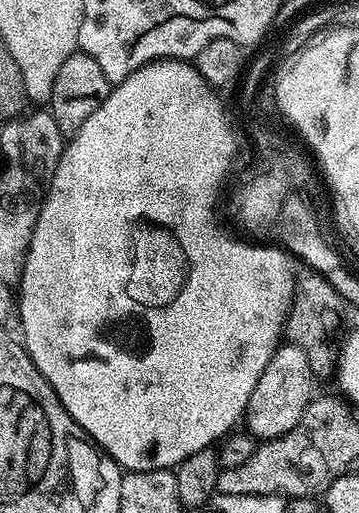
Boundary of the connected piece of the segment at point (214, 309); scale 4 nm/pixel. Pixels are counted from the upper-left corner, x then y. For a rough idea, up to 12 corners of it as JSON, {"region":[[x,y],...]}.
{"region":[[146,62],[64,145],[21,341],[120,468],[246,415],[333,284],[211,222],[231,134]]}

